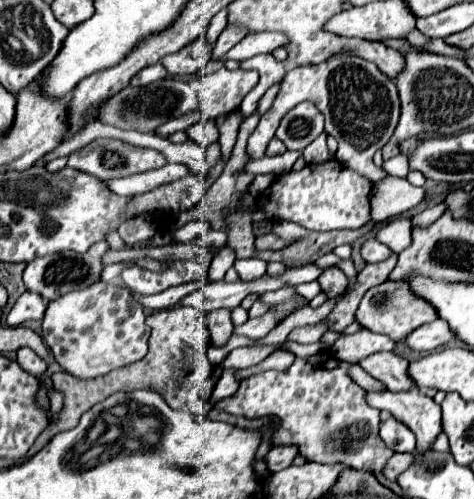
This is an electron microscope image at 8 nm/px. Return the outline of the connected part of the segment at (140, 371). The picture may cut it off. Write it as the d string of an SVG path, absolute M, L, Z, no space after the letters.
M174 306L172 310L160 310L152 316L148 316L146 322L151 327L148 354L142 360L128 364L120 370L114 370L106 376L92 378L92 380L78 380L64 372L52 374L54 388L64 394L64 406L58 414L58 420L50 422L50 426L46 426L46 430L36 438L34 446L28 450L24 460L28 460L32 454L38 454L40 448L44 448L54 434L74 428L80 420L80 414L84 414L96 402L102 402L104 398L108 398L116 392L122 392L122 390L128 392L128 390L140 390L140 388L156 390L172 408L180 408L180 406L188 404L188 400L186 400L188 390L192 388L192 385L202 387L215 368L207 357L208 345L211 345L208 326L206 326L206 322L202 322L198 318L200 318L200 312L196 312L194 308L184 308L184 306Z

